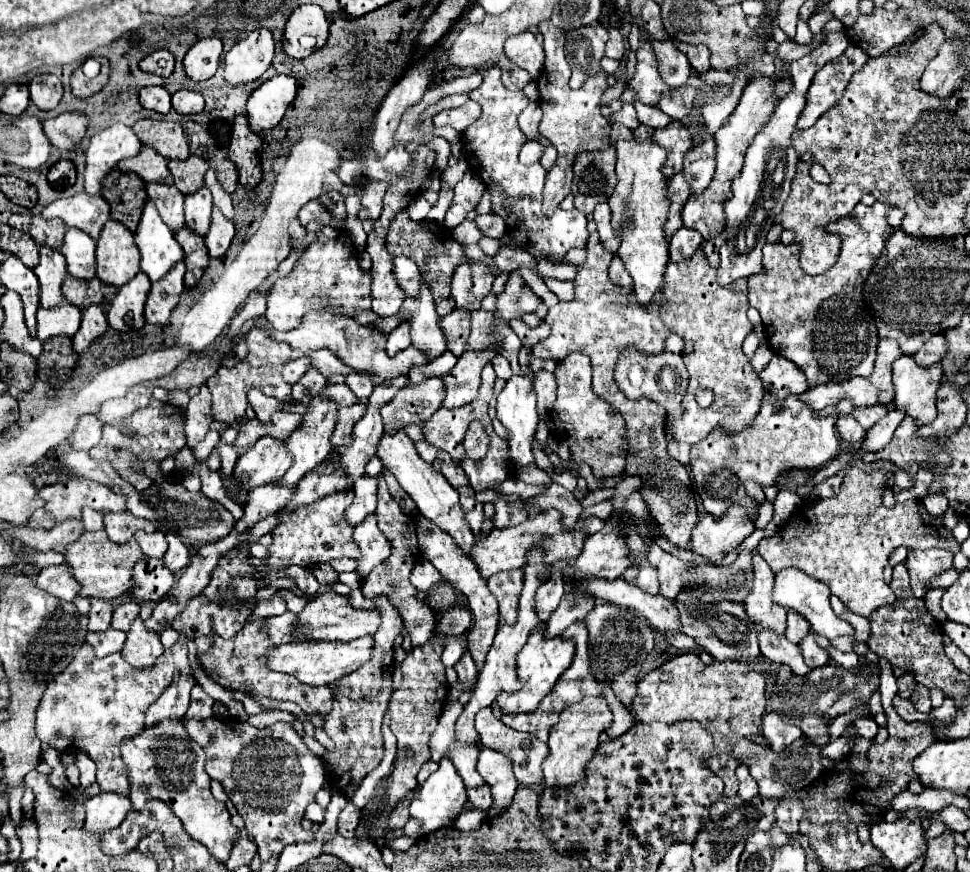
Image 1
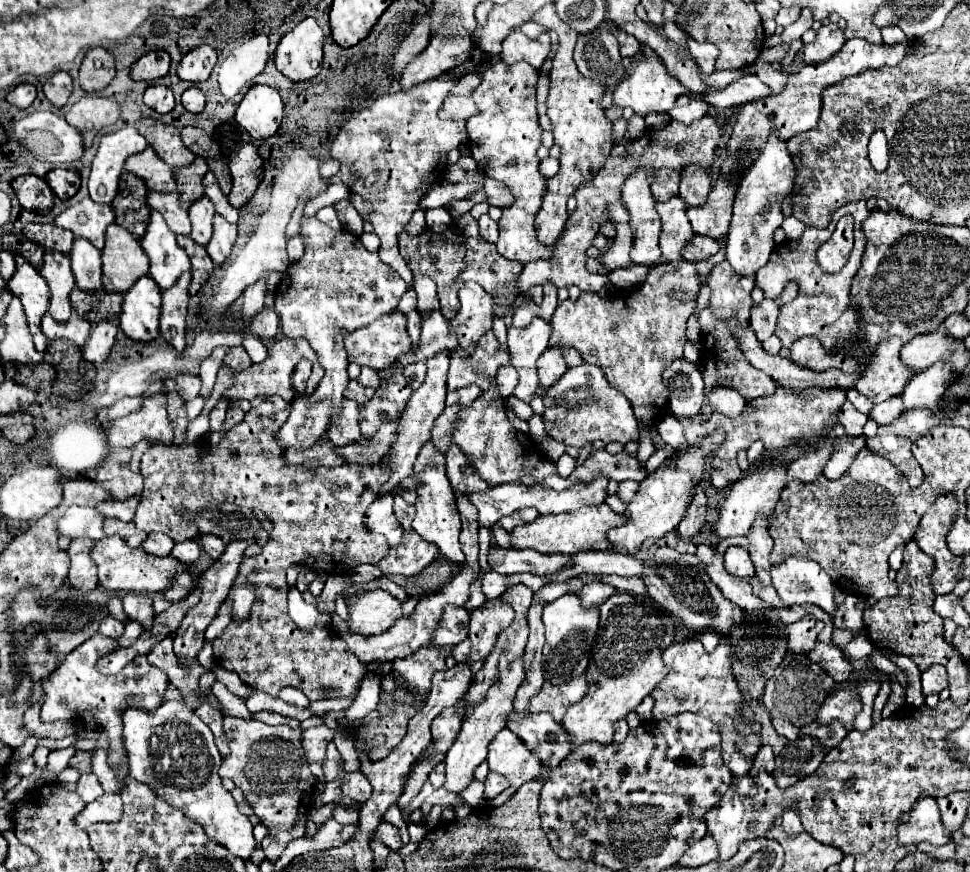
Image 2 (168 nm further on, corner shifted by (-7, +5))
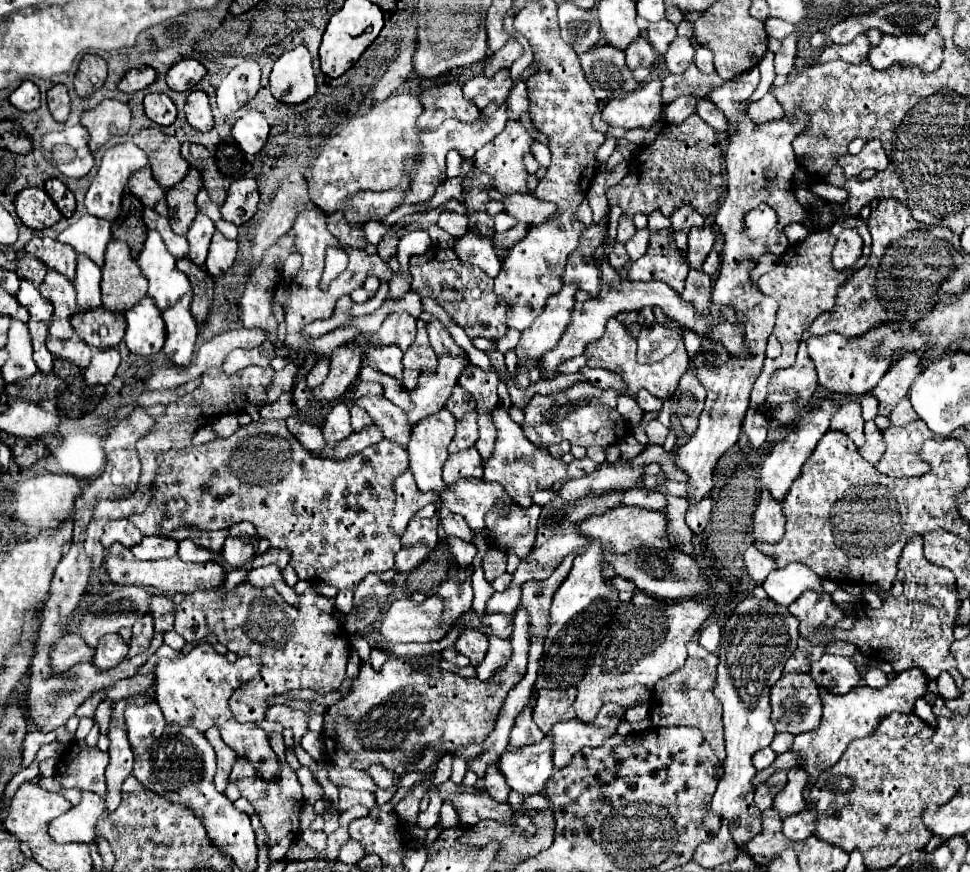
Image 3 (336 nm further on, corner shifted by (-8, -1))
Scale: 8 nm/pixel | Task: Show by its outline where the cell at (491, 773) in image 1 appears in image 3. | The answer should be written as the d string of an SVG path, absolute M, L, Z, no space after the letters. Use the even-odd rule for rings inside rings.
M548 736L542 742L528 744L516 750L506 750L498 762L508 786L522 794L538 794L544 790L552 766L552 742Z

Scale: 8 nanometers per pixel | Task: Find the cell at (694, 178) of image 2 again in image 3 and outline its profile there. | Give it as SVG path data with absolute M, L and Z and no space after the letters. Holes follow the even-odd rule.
M682 206L678 208L672 216L672 230L674 230L674 240L676 240L676 246L684 248L686 252L686 240L688 240L688 232L692 226L704 226L706 218L694 208L694 206Z

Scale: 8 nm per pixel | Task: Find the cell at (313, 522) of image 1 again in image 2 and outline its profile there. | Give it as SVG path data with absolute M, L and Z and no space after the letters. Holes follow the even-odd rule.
M265 402L257 408L251 408L245 414L241 424L225 432L219 444L209 444L207 440L183 444L183 446L155 444L141 458L141 474L145 478L145 488L141 494L141 504L137 506L137 512L133 518L139 530L163 532L175 542L185 542L185 540L195 538L199 530L191 516L181 516L181 510L185 508L187 512L203 512L223 502L259 510L269 518L269 524L271 524L269 542L265 544L259 556L243 560L239 576L229 592L233 600L233 620L235 622L243 622L249 618L249 610L255 600L255 588L247 582L249 570L255 570L255 568L277 570L277 568L289 568L293 564L299 564L313 572L333 570L333 574L347 574L355 566L377 564L389 552L387 538L383 538L381 534L371 534L363 524L365 510L377 498L379 486L387 482L387 466L381 466L381 462L371 464L371 466L343 464L331 470L303 470L303 466L287 466L283 462L285 450L279 450L279 442L277 442L277 432L285 424L287 416L289 416L287 410L277 410L273 404Z

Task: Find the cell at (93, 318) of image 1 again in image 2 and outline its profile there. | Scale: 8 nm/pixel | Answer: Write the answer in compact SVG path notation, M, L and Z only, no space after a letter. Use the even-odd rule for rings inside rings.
M113 322L95 324L87 344L83 346L83 358L93 362L95 366L101 366L111 354L111 348L115 344L115 334L117 334L117 326Z

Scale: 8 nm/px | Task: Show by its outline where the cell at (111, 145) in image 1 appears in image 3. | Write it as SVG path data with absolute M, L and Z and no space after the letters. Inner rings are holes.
M134 142L114 144L112 148L108 148L102 162L100 162L100 168L98 168L88 192L86 192L86 210L88 210L88 214L112 222L120 212L120 202L122 202L122 196L124 196L124 190L126 190L128 176L132 172L144 168L144 166L148 166L148 156Z

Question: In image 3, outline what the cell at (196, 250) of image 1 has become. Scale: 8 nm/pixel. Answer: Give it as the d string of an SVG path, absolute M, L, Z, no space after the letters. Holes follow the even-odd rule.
M188 256L178 260L178 268L182 272L186 272L186 276L190 278L192 284L192 292L194 292L194 300L192 300L192 316L196 318L198 324L204 322L208 308L212 304L212 288L214 288L214 278L206 272L204 266L196 266L192 264L192 260L188 260Z

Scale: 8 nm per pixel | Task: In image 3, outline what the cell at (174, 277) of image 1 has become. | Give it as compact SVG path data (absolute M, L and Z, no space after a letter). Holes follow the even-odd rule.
M192 292L184 294L178 304L162 312L162 318L166 322L166 344L162 350L172 362L176 362L176 366L188 366L194 352L198 324L190 312L190 302Z

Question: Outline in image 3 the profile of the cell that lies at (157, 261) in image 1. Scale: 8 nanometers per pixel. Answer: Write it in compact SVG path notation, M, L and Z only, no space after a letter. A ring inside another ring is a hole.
M148 230L146 244L138 256L138 266L150 282L148 296L152 296L160 310L176 304L176 300L190 290L188 276L176 268L176 258L168 252L156 230Z

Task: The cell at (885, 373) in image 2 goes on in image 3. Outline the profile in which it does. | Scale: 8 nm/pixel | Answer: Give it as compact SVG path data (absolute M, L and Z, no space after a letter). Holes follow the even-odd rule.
M904 352L898 360L894 360L880 380L880 384L872 390L872 394L878 398L878 414L888 416L892 408L908 396L908 390L914 382L914 378L920 374L920 370L926 366L926 360L920 360L916 352Z

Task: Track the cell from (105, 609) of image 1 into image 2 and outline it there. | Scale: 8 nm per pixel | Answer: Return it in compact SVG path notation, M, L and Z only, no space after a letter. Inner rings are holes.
M105 616L103 622L101 622L101 626L99 626L99 634L117 640L119 634L123 634L123 624L119 620L115 620L113 616Z

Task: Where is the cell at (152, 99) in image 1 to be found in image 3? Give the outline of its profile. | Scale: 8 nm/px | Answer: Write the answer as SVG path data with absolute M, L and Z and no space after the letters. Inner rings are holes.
M148 94L144 98L146 116L162 126L170 126L176 120L176 106L166 94Z

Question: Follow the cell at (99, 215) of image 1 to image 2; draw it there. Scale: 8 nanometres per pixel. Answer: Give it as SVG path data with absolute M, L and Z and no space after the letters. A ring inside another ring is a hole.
M83 198L77 206L67 208L61 216L57 216L55 224L59 228L71 230L75 236L89 240L95 248L103 250L105 230L113 222L115 214L109 204L97 204L91 198Z

